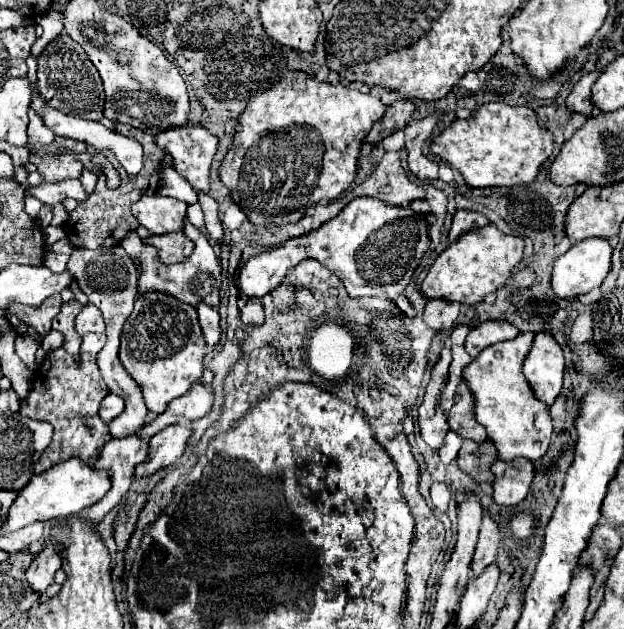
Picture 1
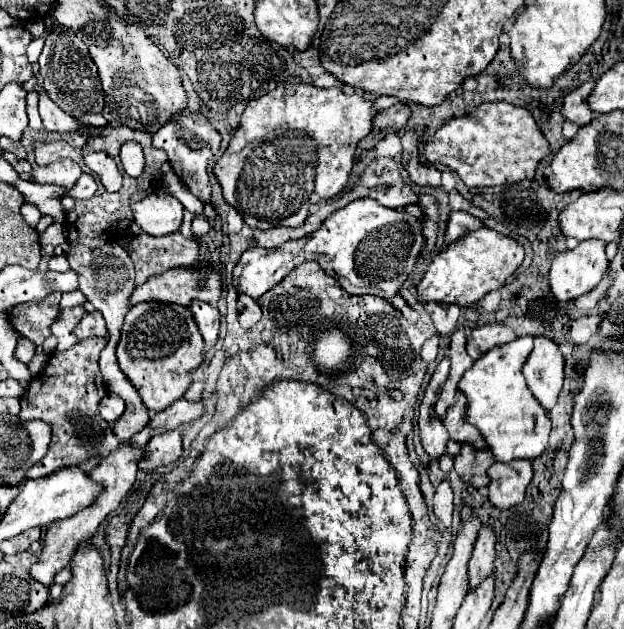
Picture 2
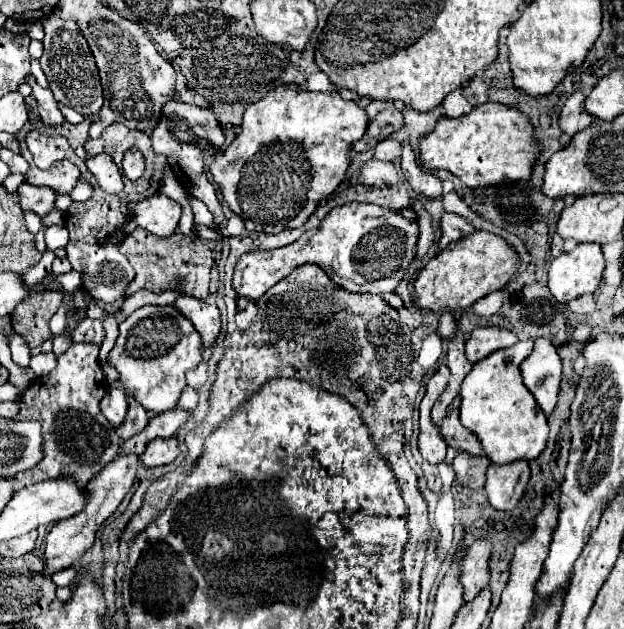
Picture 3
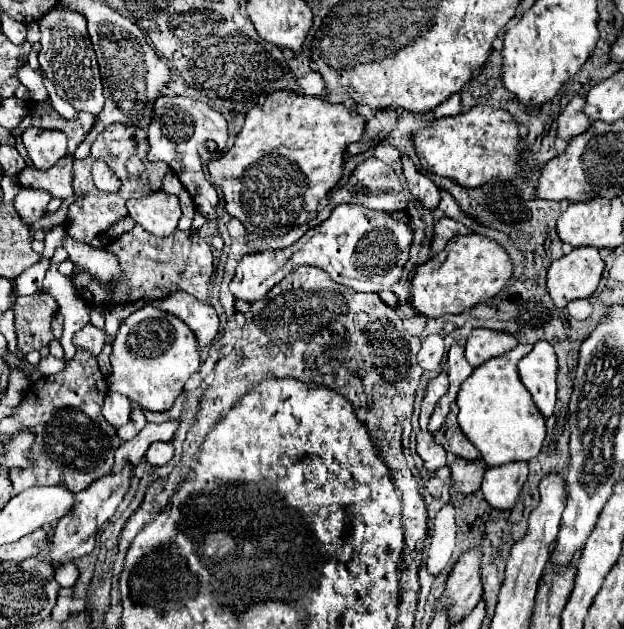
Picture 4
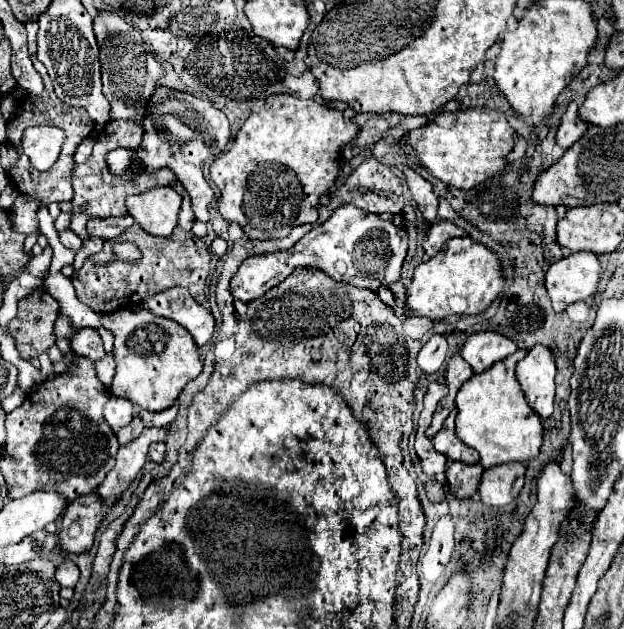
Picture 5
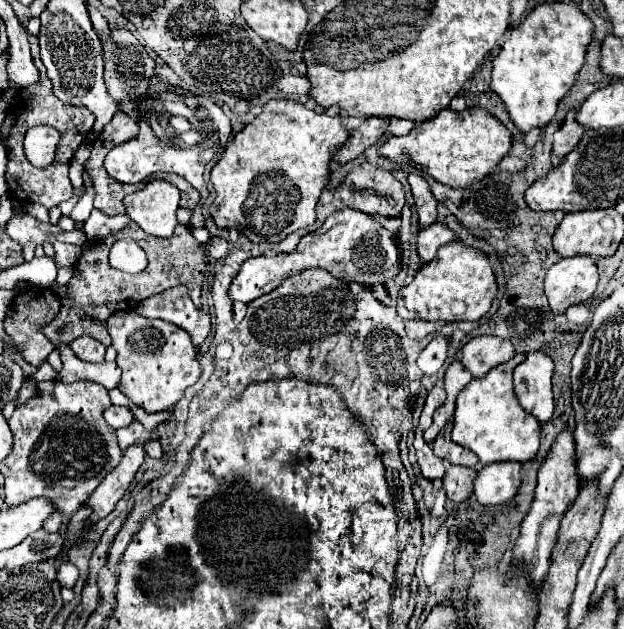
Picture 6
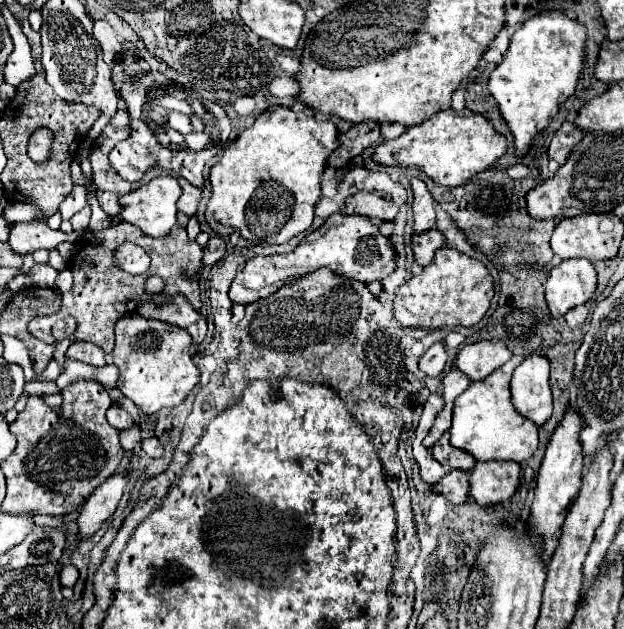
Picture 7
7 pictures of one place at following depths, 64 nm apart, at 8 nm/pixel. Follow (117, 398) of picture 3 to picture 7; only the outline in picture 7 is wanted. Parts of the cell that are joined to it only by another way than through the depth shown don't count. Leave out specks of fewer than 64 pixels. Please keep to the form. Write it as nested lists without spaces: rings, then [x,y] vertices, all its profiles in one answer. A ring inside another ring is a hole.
[[[114,404],[114,406],[108,408],[106,420],[108,420],[114,428],[118,428],[118,430],[126,430],[126,428],[132,428],[132,426],[134,426],[132,416],[130,416],[122,406],[118,406],[118,404]]]

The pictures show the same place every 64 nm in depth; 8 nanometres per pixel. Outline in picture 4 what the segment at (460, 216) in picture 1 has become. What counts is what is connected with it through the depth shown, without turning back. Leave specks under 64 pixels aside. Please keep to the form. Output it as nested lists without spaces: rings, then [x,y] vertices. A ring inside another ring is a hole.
[[[444,216],[444,218],[440,218],[440,220],[436,222],[436,232],[434,232],[432,250],[434,250],[434,252],[440,252],[440,250],[448,244],[448,240],[452,240],[454,236],[458,236],[458,234],[470,234],[470,232],[472,232],[472,230],[466,228],[464,224],[456,222],[456,220],[448,218],[448,216]]]

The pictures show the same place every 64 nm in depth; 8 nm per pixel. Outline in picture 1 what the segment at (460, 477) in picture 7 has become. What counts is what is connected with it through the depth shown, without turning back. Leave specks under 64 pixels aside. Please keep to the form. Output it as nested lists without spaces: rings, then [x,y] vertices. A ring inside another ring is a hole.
[[[464,440],[460,454],[458,454],[458,466],[468,472],[476,482],[492,482],[492,464],[498,460],[496,446],[486,440],[482,444],[476,444],[472,440]]]

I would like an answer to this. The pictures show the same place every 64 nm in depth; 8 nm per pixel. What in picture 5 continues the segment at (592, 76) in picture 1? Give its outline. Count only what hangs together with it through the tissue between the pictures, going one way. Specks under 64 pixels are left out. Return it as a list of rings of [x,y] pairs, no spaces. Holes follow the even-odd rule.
[[[570,102],[562,120],[560,120],[560,126],[558,126],[558,132],[556,132],[556,142],[566,150],[576,140],[580,140],[586,130],[588,130],[588,124],[580,118],[578,104]]]

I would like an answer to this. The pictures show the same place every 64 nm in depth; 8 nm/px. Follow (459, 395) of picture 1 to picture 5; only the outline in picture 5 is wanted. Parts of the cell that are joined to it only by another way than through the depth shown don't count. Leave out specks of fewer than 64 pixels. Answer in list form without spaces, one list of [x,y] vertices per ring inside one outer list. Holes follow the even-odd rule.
[[[456,408],[450,412],[450,416],[446,418],[442,430],[434,436],[434,446],[438,452],[442,452],[444,456],[452,458],[452,460],[460,460],[466,464],[476,464],[480,460],[478,452],[468,448],[462,440],[456,438],[456,428],[454,428],[454,418],[456,418]]]

